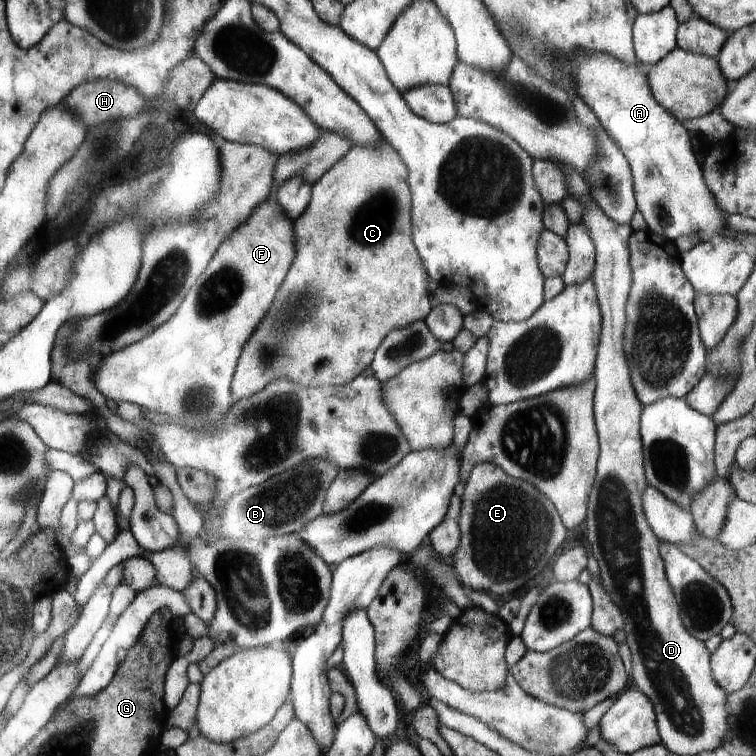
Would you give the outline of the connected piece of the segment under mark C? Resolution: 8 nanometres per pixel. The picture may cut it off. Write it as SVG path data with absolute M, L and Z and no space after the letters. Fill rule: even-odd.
M383 137L376 145L362 145L352 147L324 176L321 176L314 184L311 192L311 201L308 208L296 220L294 220L295 228L295 247L298 254L293 262L292 268L289 270L288 276L278 292L273 306L270 308L267 316L262 320L261 324L256 328L255 332L250 336L248 342L244 344L242 352L236 362L234 374L230 382L230 392L232 398L245 399L253 394L259 393L270 381L287 378L295 383L300 383L307 386L326 386L339 387L348 385L350 381L358 377L369 364L372 362L376 349L380 346L384 337L391 331L397 328L402 328L411 322L417 320L425 320L432 312L431 298L428 291L429 274L425 269L421 255L414 244L413 238L413 221L412 221L412 198L411 188L407 177L409 176L409 168L403 158L398 154L398 151L391 146ZM292 297L297 298L297 306L290 307L289 300ZM286 314L292 314L294 320L294 330L290 328L290 322L286 322Z

